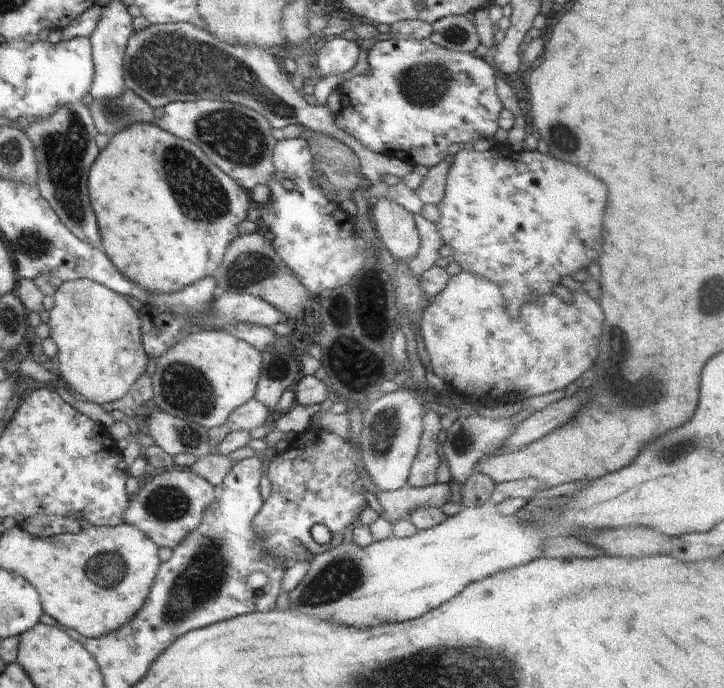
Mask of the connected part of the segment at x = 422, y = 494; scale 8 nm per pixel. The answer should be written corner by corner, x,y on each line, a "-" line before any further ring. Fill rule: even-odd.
435,483
426,487
404,487
394,491
376,492
376,498
382,506
382,518
394,526
398,520
408,521
410,514
418,508
441,507
451,500
449,483

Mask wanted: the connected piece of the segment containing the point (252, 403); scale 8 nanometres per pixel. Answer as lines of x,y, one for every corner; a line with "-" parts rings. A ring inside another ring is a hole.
252,398
234,409
226,423
231,431
246,430
256,434
258,426
262,426
265,421
271,418
275,418
274,414
256,398

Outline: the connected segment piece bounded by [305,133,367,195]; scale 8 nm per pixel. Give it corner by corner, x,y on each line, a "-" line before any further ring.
305,133
309,142
313,163
322,171
322,177
329,180
331,188
340,194
350,195
367,183
360,172
358,156
338,140
330,136

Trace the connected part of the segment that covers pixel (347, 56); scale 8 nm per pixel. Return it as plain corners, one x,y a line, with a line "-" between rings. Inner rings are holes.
337,36
320,46
315,56
315,64
325,77
349,72
357,64
358,58
360,58
358,44

